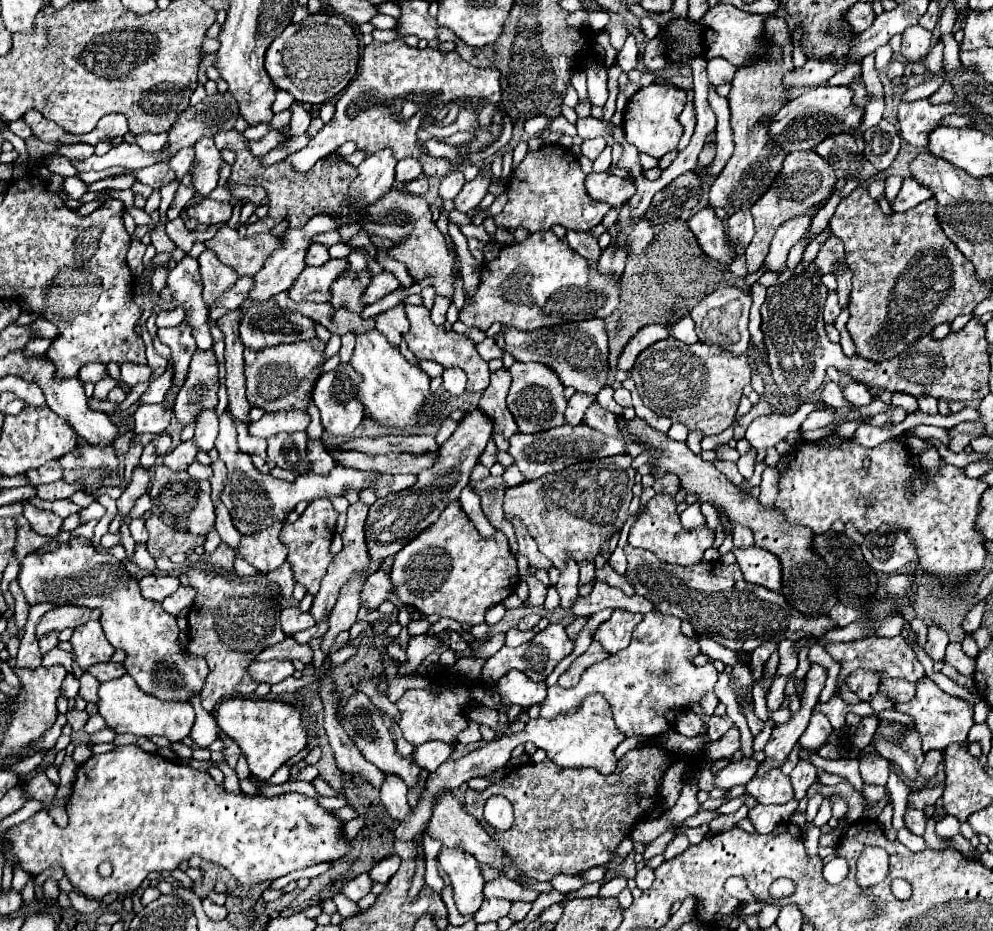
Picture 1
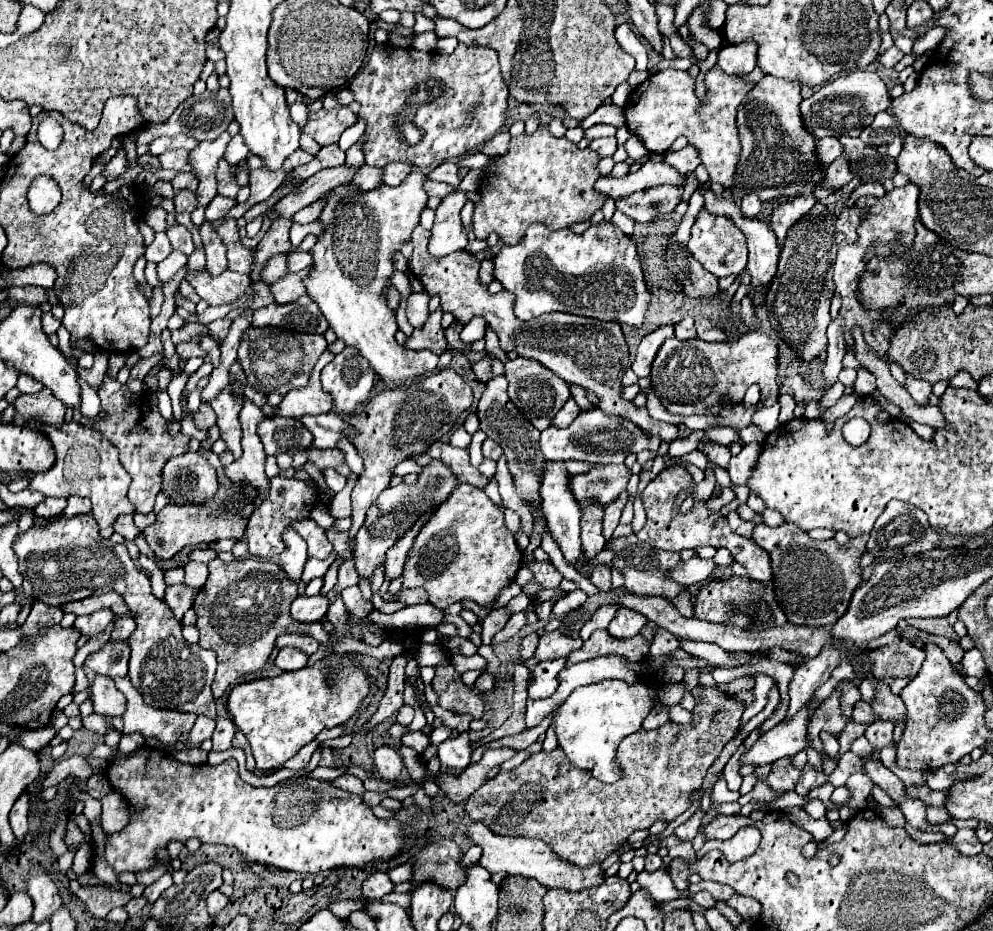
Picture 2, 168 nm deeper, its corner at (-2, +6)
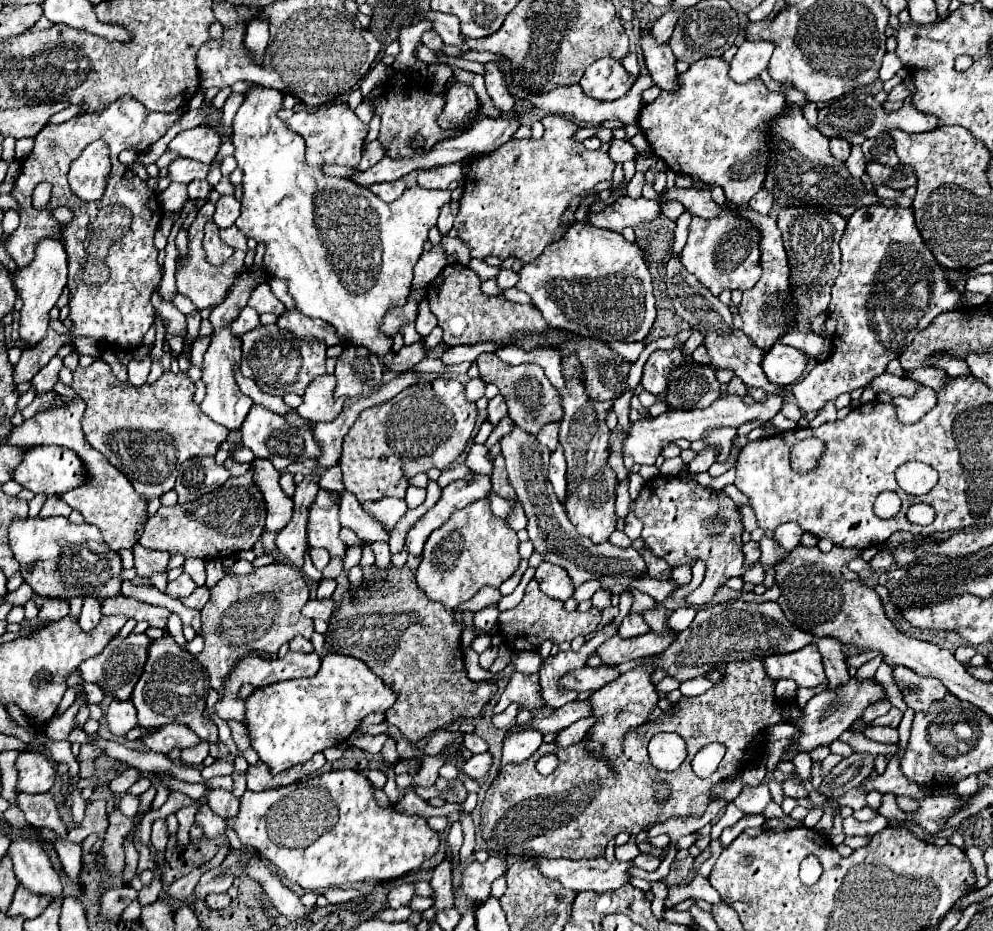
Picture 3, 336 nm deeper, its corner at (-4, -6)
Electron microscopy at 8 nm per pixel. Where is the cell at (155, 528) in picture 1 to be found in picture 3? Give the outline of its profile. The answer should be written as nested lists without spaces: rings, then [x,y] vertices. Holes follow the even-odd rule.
[[[252,472],[238,478],[228,478],[228,482],[202,496],[200,502],[186,502],[176,506],[160,506],[154,518],[150,518],[140,536],[140,544],[150,550],[166,550],[170,556],[182,554],[184,558],[216,560],[220,556],[230,556],[240,550],[252,550],[264,530],[266,506],[260,490],[252,484]]]

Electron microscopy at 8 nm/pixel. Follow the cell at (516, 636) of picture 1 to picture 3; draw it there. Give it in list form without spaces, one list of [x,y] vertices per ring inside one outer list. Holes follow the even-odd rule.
[[[514,672],[500,702],[496,704],[494,712],[500,714],[508,704],[518,702],[520,706],[528,706],[528,708],[536,708],[542,706],[544,700],[540,696],[540,684],[538,684],[538,674],[522,674],[522,672]]]

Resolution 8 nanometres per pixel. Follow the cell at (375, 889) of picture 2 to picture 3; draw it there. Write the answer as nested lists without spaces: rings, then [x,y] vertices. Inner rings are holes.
[[[402,884],[402,886],[394,886],[394,890],[390,890],[386,898],[390,908],[400,908],[400,906],[408,906],[412,896],[414,896],[412,884]]]

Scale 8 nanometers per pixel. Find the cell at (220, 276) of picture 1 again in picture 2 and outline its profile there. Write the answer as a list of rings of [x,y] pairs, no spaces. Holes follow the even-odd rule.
[[[204,222],[200,226],[200,236],[204,242],[204,250],[206,250],[206,268],[218,276],[220,272],[224,272],[226,266],[226,244],[222,242],[222,238],[216,234],[216,230],[212,228],[212,222]]]

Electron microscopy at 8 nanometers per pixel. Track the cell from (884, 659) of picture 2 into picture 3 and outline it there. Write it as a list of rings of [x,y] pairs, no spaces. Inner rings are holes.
[[[894,666],[892,676],[894,676],[896,684],[906,684],[906,688],[910,688],[910,694],[906,692],[904,702],[912,710],[926,710],[934,700],[940,700],[946,694],[946,688],[942,686],[940,680],[916,676],[916,672],[910,672],[910,668]]]

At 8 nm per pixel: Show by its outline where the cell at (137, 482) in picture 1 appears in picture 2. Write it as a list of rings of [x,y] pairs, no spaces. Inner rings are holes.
[[[120,516],[120,520],[116,520],[116,524],[114,524],[114,530],[118,534],[122,534],[130,542],[134,542],[138,538],[138,534],[140,534],[140,530],[132,522],[132,516]]]

